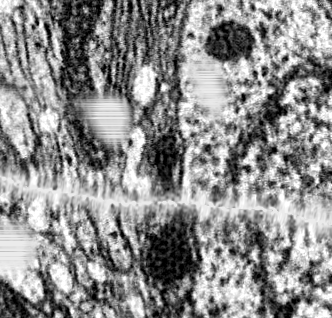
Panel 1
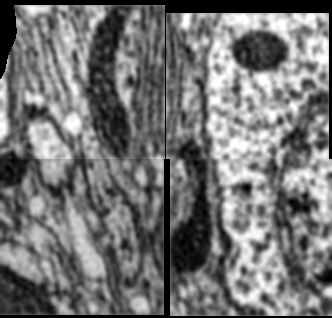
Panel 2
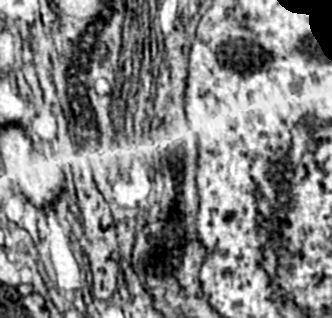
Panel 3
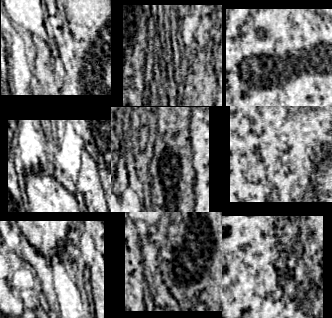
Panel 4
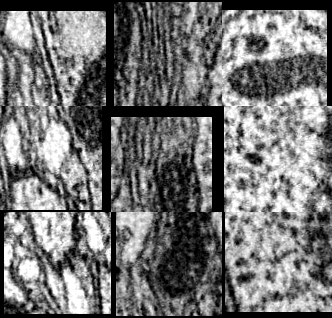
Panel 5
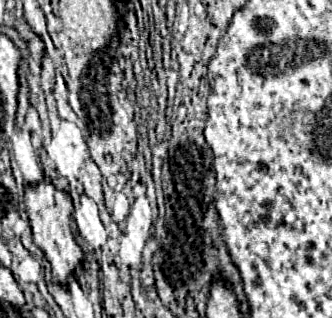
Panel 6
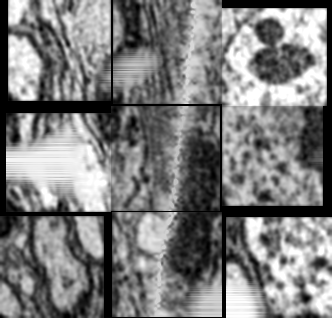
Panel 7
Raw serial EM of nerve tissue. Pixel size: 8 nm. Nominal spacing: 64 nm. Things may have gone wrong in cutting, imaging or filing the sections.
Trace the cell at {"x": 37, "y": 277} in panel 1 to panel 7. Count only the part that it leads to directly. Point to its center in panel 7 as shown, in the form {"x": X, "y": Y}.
{"x": 0, "y": 297}

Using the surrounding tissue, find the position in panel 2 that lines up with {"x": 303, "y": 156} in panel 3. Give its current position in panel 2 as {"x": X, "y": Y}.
{"x": 318, "y": 153}

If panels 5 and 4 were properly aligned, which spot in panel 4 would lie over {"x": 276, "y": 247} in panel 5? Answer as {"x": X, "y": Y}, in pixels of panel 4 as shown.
{"x": 267, "y": 247}

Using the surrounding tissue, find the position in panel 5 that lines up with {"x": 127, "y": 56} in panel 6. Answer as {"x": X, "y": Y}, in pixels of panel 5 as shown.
{"x": 131, "y": 64}

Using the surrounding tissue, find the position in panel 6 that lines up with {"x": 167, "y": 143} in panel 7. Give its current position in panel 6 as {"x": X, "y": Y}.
{"x": 157, "y": 132}

